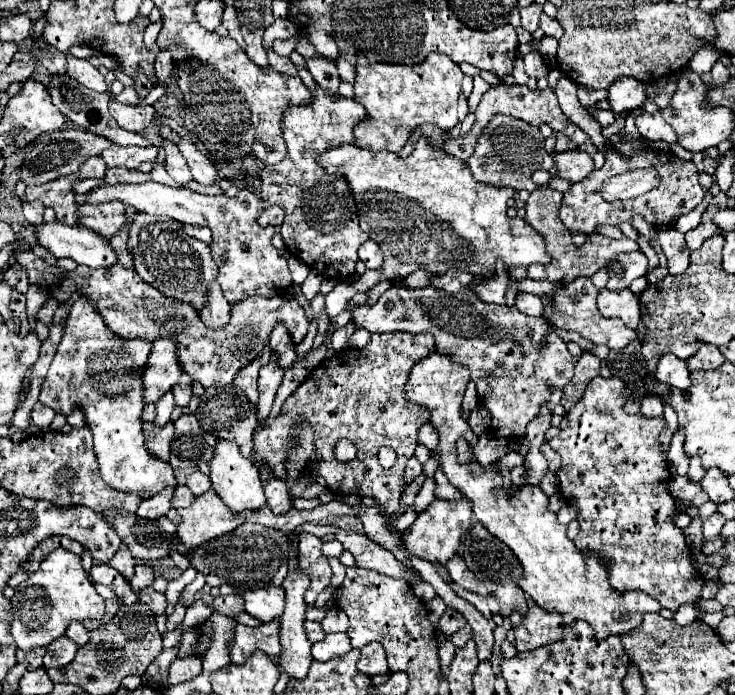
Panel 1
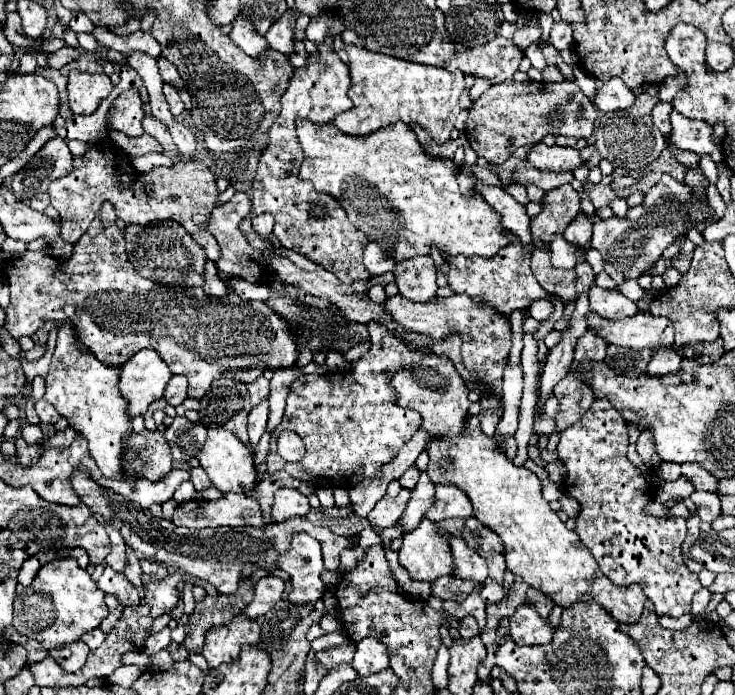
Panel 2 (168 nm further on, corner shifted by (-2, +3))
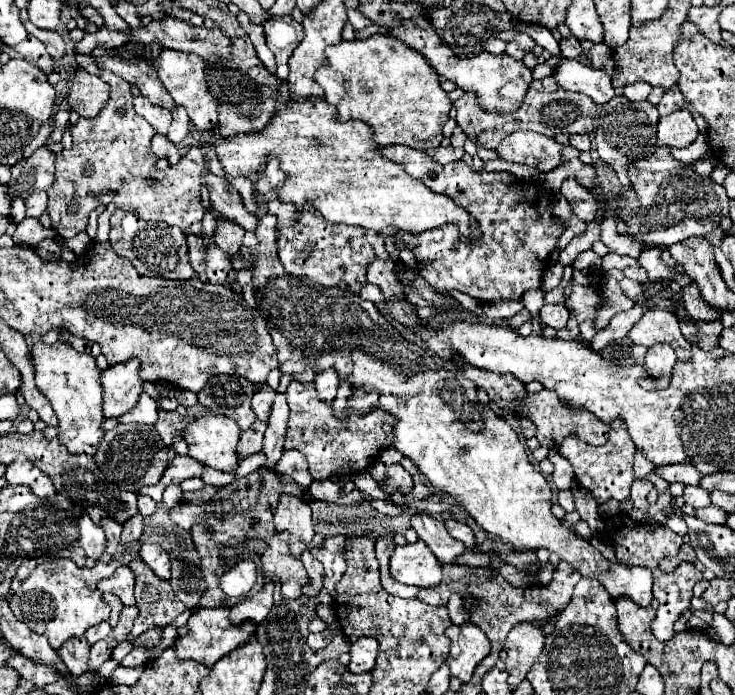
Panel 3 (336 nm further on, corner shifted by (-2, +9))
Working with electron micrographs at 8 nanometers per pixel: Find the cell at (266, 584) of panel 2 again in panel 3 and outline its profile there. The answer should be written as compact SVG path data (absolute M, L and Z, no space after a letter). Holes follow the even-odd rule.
M269 581L257 595L245 597L241 603L231 607L231 623L243 623L243 621L261 623L261 619L265 619L265 615L269 615L273 607L273 589L275 583Z

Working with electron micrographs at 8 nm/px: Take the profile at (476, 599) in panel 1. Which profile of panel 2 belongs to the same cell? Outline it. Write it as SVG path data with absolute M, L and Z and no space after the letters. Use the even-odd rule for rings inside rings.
M421 519L417 529L403 535L399 563L409 571L413 581L433 583L453 571L453 557L447 537L441 537L441 529L429 519Z

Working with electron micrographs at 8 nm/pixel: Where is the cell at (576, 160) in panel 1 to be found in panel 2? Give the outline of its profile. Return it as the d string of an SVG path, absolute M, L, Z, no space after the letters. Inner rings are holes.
M537 143L529 147L527 161L539 171L575 171L583 165L579 151L573 147L547 147L545 143Z

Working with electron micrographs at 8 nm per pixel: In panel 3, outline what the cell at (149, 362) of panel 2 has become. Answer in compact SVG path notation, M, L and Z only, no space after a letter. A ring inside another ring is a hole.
M137 357L121 365L107 367L103 371L101 383L105 399L105 417L119 417L137 405L145 383L139 371L141 371L141 361L137 361Z

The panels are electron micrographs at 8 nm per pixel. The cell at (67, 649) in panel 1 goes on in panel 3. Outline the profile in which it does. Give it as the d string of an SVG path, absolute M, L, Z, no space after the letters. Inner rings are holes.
M73 637L63 643L63 647L57 651L61 661L67 665L71 675L81 675L89 671L87 659L89 659L89 643L85 637Z

